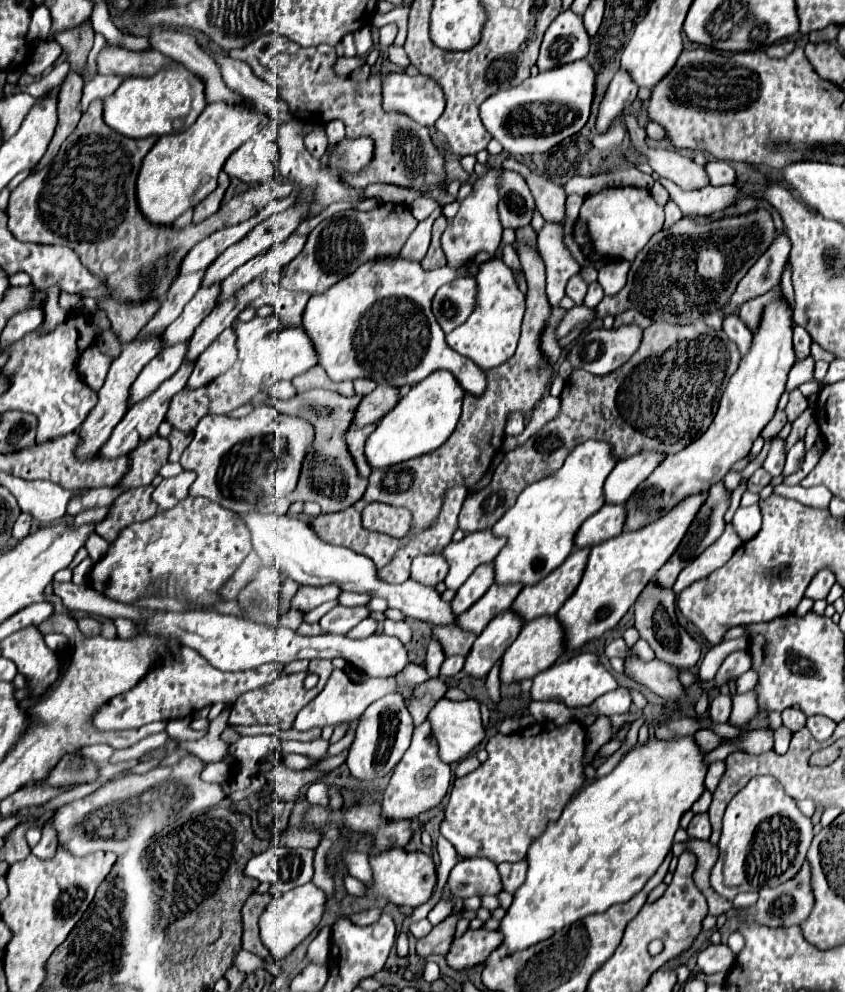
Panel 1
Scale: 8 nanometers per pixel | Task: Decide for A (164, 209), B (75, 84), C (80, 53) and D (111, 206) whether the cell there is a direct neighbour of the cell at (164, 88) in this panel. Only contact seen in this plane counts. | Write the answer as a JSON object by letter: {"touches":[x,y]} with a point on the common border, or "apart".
{"A":{"touches":[184,129]},"B":"apart","C":"apart","D":{"touches":[117,131]}}

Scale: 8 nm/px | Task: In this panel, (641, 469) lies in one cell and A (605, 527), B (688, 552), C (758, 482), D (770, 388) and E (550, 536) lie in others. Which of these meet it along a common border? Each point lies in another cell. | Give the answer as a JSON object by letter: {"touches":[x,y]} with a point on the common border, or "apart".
{"A":{"touches":[614,503]},"B":"apart","C":"apart","D":{"touches":[644,479]},"E":{"touches":[604,482]}}

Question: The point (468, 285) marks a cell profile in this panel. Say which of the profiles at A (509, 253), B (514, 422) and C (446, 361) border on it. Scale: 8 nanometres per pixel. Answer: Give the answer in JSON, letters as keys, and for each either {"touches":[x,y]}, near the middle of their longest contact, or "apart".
{"A":"apart","B":"apart","C":{"touches":[431,302]}}

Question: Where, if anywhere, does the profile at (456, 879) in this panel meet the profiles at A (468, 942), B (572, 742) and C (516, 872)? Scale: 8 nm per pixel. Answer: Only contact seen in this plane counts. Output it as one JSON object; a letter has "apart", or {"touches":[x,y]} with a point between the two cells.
{"A":"apart","B":{"touches":[483,857]},"C":{"touches":[499,877]}}

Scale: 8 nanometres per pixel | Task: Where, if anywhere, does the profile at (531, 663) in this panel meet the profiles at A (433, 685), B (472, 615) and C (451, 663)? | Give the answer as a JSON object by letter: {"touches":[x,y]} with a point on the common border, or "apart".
{"A":"apart","B":"apart","C":"apart"}

